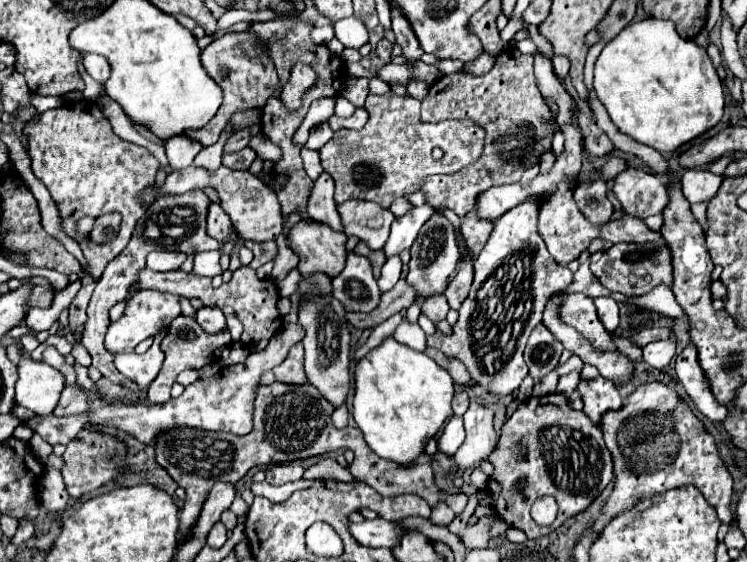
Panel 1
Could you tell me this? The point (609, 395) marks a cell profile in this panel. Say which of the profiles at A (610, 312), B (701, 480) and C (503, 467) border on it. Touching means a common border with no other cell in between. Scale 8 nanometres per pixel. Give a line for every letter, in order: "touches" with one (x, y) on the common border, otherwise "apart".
A: apart
B: touches (606, 411)
C: touches (590, 418)

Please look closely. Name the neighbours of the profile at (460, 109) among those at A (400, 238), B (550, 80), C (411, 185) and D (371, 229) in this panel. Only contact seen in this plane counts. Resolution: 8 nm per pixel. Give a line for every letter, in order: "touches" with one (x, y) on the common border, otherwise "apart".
A: touches (431, 205)
B: touches (536, 81)
C: touches (453, 119)
D: apart

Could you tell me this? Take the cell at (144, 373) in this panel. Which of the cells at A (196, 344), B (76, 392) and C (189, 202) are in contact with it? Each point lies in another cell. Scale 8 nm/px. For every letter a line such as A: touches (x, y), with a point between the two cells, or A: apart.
A: touches (161, 366)
B: apart
C: touches (116, 367)

